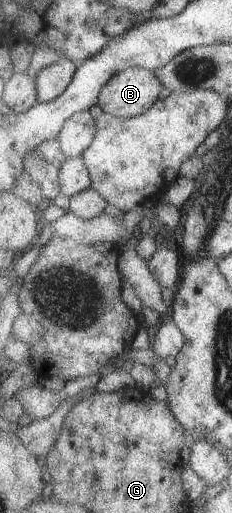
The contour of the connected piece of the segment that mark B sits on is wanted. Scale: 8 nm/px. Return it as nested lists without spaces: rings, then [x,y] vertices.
[[[128,68],[110,79],[102,89],[99,107],[118,117],[136,117],[150,111],[164,89],[154,70]]]

